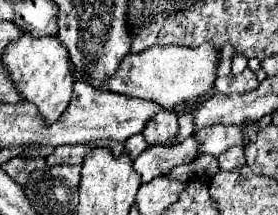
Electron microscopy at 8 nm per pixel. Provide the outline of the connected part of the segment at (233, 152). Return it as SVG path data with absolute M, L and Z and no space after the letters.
M229 147L227 151L223 151L223 153L217 157L217 163L219 163L219 169L227 169L227 171L245 165L243 149L241 149L241 147Z

